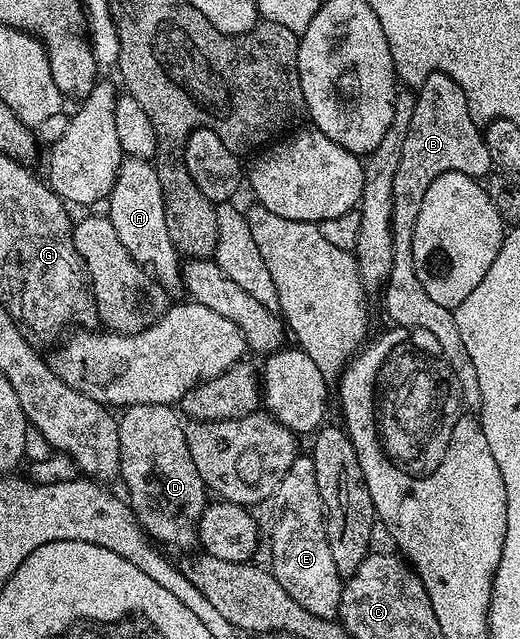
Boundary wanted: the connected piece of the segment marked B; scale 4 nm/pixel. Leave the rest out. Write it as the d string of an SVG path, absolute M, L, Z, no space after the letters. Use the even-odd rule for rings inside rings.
M434 71L429 73L427 80L417 88L413 121L409 125L409 133L405 137L405 149L401 149L401 165L397 165L397 173L393 173L393 217L391 218L393 265L387 274L386 283L381 288L381 296L383 295L383 307L387 310L388 317L392 319L390 322L394 326L408 329L424 327L439 342L440 349L438 348L438 350L441 352L442 358L446 359L453 369L457 381L461 381L461 393L464 401L468 407L477 409L483 404L481 389L477 385L477 369L473 369L473 361L465 349L465 341L461 341L461 329L457 329L455 312L445 305L437 305L437 301L433 301L433 297L429 297L429 293L425 293L421 281L417 281L413 261L413 233L417 225L417 213L421 213L421 201L425 201L425 189L429 189L429 185L433 185L433 181L437 181L437 177L441 177L441 173L446 171L465 171L468 175L486 177L492 174L493 168L484 132L481 130L480 124L471 118L469 101L465 97L461 85L457 85L457 81L453 81L453 77L440 71Z

